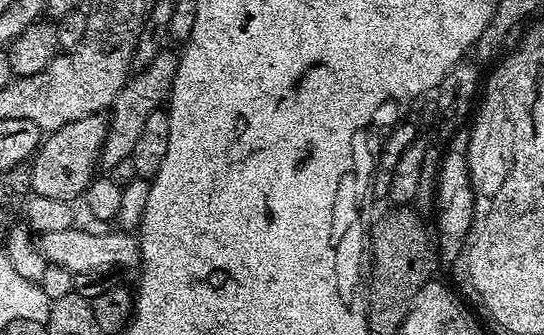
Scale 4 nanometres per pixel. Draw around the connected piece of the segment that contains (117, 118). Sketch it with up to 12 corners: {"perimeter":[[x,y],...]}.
{"perimeter":[[163,50],[125,82],[110,109],[99,167],[132,155],[172,92],[180,61]]}

